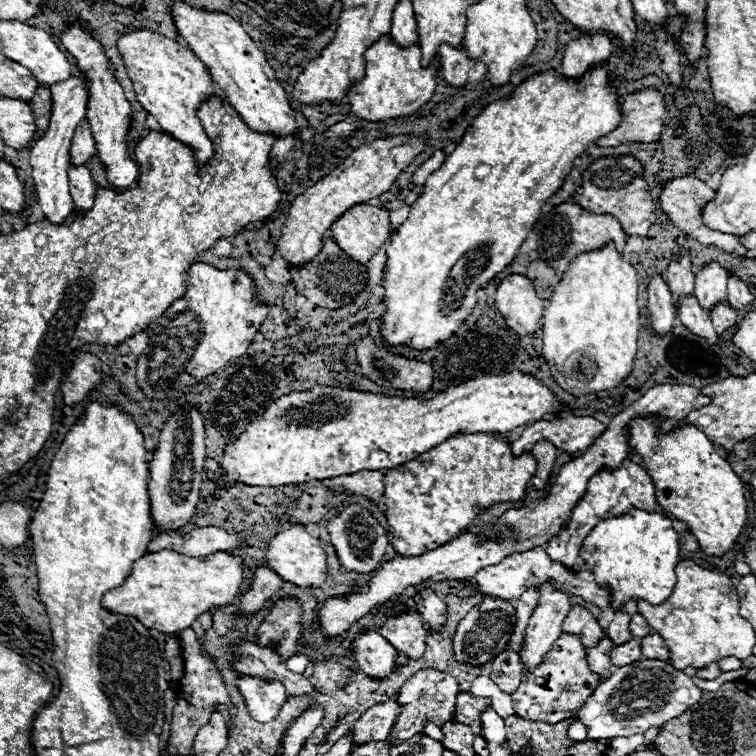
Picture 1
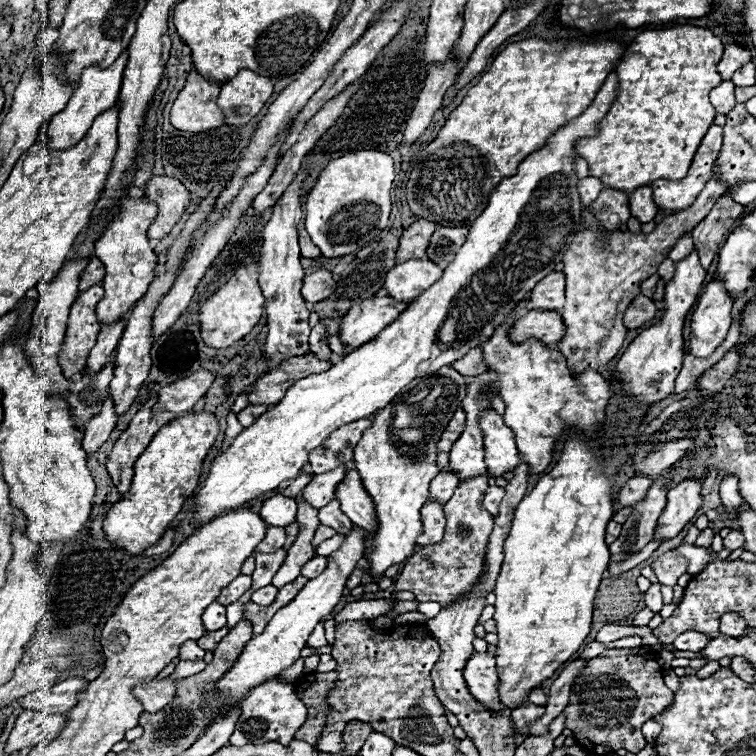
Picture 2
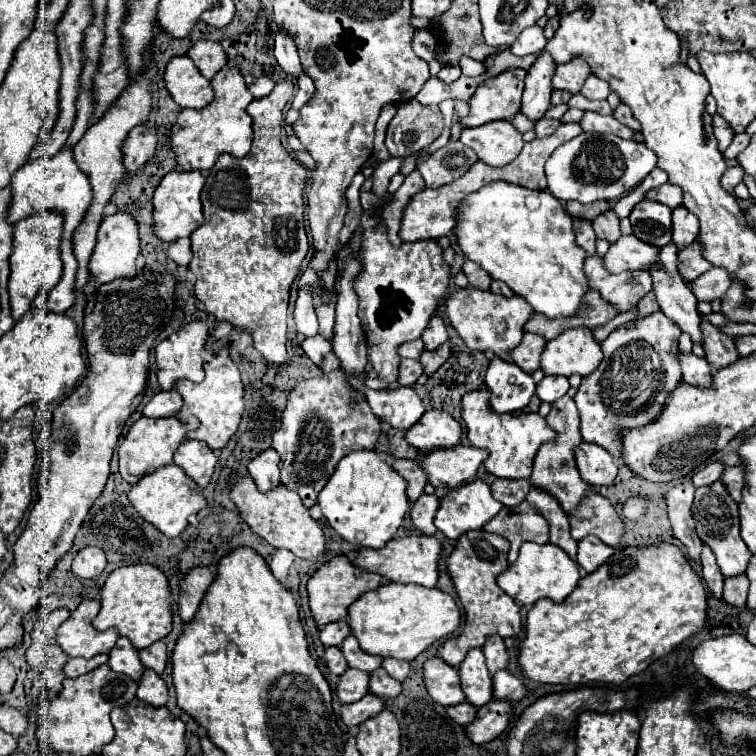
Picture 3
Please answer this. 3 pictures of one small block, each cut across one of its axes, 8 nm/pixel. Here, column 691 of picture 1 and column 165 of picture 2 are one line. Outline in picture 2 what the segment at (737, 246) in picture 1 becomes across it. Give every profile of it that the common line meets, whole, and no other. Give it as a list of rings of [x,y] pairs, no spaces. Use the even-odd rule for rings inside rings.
[[[152,176],[146,182],[144,198],[156,202],[158,206],[158,214],[148,230],[152,240],[162,240],[168,236],[172,226],[180,220],[184,208],[190,204],[190,192],[184,188],[184,184],[168,176]]]

